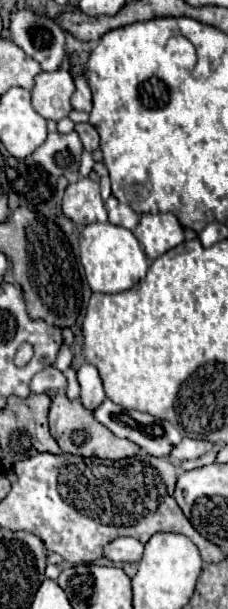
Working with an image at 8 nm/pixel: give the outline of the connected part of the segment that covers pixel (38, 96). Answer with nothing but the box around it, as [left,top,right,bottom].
[32,70,74,120]

